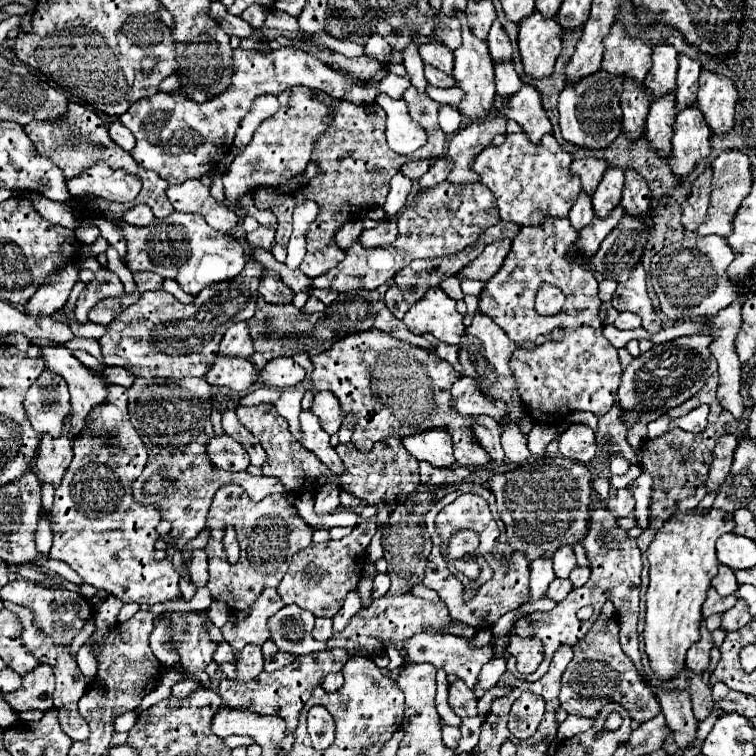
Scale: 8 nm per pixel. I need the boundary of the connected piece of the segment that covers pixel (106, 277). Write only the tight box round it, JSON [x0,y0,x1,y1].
[73,271,123,323]

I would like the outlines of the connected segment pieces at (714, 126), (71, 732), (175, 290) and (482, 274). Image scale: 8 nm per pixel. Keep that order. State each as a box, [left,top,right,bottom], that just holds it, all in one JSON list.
[[697,71,739,133],[59,703,89,741],[163,279,193,303],[459,239,511,281]]

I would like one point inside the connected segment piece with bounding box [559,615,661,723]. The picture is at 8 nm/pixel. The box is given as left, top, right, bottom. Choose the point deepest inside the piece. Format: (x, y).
(600, 673)

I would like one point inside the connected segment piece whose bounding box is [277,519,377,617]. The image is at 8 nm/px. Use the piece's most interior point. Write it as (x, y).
(319, 577)

